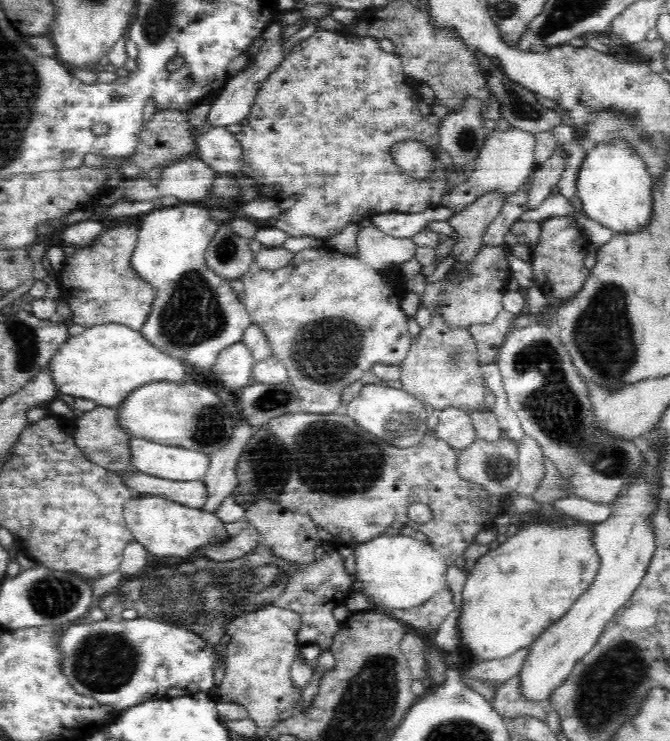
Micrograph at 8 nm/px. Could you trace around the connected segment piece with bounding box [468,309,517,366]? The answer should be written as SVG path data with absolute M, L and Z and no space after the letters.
M502 309L490 324L473 324L469 326L472 339L476 342L478 361L488 365L497 361L502 343L512 330L512 322L517 316Z

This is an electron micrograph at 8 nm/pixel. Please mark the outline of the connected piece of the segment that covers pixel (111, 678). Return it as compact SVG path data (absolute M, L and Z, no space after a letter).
M134 618L134 620L102 620L90 622L77 621L68 624L68 628L60 634L60 665L68 682L81 695L95 698L101 705L123 712L132 709L148 700L158 700L168 696L167 690L179 686L186 694L196 691L210 690L214 686L214 661L216 647L205 642L180 626L170 626L168 622L150 620L150 618Z

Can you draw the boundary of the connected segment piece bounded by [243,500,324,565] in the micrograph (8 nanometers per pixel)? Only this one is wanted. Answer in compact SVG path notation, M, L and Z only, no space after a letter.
M258 500L245 510L243 519L261 534L265 540L264 544L272 549L274 554L288 561L294 561L298 565L312 562L315 548L324 539L320 528L308 515L288 510L272 500Z

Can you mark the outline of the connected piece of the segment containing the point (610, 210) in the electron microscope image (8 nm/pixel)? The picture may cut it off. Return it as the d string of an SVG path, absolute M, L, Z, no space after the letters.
M626 139L596 142L583 160L576 184L585 214L614 232L631 233L643 229L651 219L654 178Z

